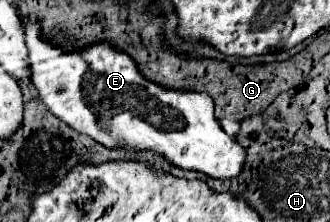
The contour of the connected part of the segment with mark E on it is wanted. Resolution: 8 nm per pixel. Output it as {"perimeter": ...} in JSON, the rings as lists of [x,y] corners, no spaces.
{"perimeter":[[[24,22],[28,60],[32,70],[32,86],[38,90],[40,102],[62,122],[72,126],[76,132],[90,136],[98,144],[110,150],[126,150],[126,152],[146,152],[152,150],[160,154],[168,164],[178,166],[182,170],[196,170],[214,180],[232,180],[236,178],[246,160],[246,150],[230,138],[214,116],[214,102],[204,92],[182,92],[182,90],[164,90],[154,82],[142,78],[136,64],[128,58],[128,54],[120,54],[120,50],[112,48],[106,42],[92,44],[80,52],[62,52],[50,42],[44,42],[40,36],[40,26],[36,22]]]}

